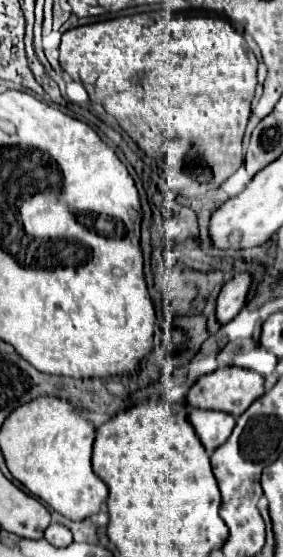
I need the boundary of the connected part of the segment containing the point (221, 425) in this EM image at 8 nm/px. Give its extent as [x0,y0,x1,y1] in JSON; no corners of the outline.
[188,408,236,454]

